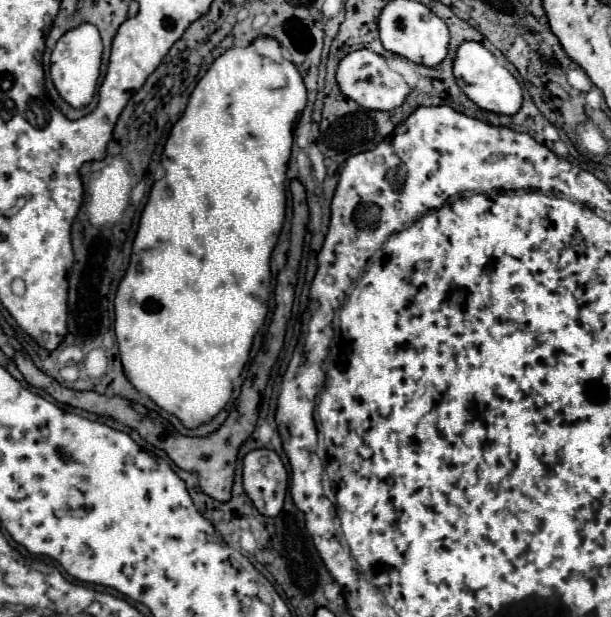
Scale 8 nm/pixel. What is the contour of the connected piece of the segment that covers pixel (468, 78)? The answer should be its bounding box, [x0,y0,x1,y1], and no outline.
[454,42,522,114]

